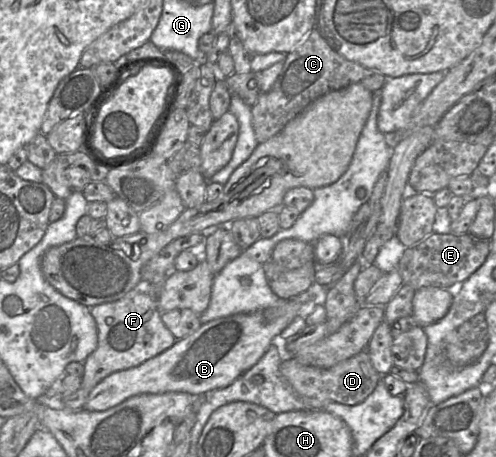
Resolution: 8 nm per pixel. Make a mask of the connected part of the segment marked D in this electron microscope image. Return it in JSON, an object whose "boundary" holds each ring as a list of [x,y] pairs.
{"boundary":[[[363,350],[328,369],[303,365],[291,357],[282,361],[280,371],[300,397],[346,405],[362,403],[372,394],[382,377],[372,365],[367,350]]]}

